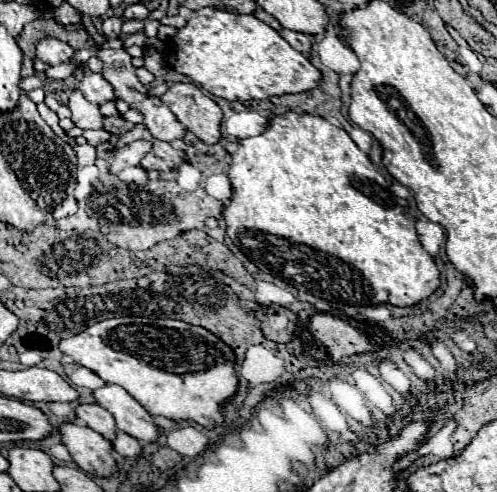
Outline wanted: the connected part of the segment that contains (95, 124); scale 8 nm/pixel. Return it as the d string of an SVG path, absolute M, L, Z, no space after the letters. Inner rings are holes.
M75 89L69 97L71 121L81 129L103 129L103 119L99 107L89 103L79 89Z

